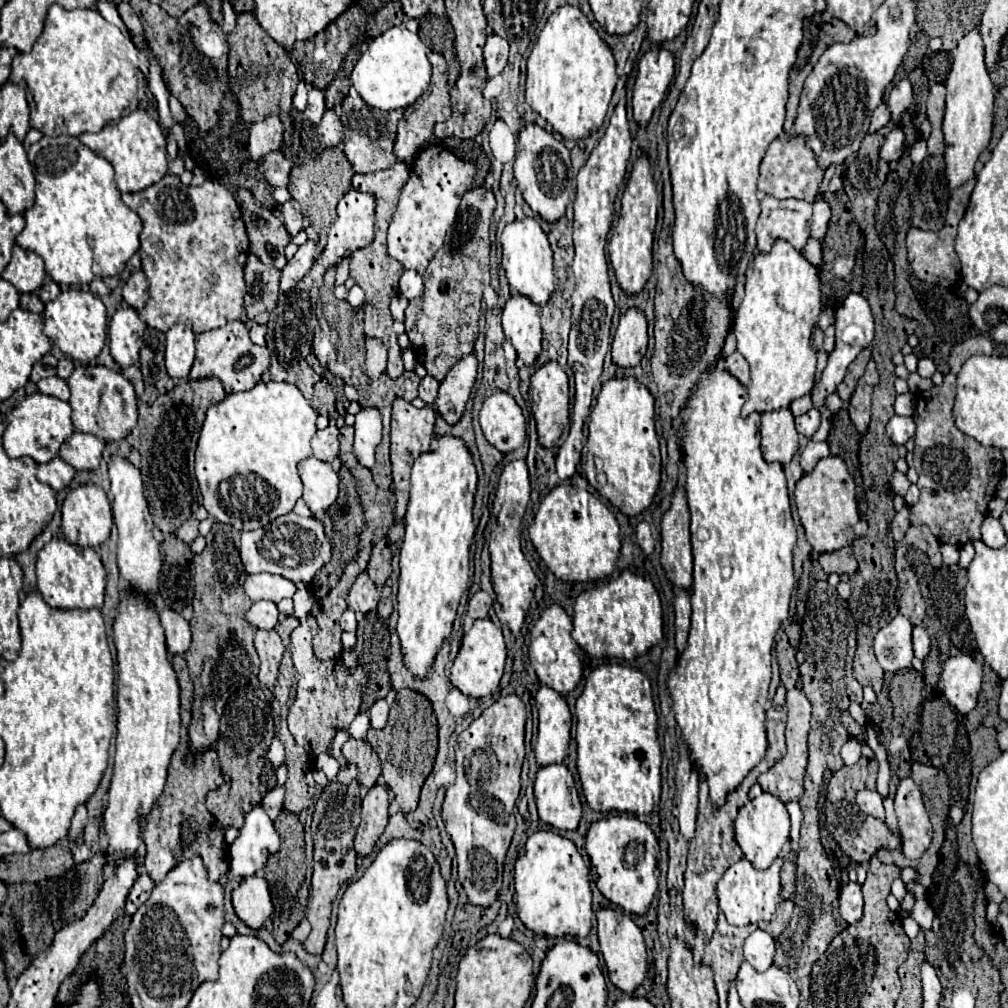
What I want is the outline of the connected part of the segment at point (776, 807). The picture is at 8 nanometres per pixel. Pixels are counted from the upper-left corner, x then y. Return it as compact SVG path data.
M764 792L762 796L758 796L754 800L748 800L738 810L738 816L734 822L736 842L738 842L744 858L748 862L752 862L752 866L756 870L766 870L772 864L772 860L780 854L782 846L788 842L788 832L790 832L790 818L788 818L786 806L768 792Z

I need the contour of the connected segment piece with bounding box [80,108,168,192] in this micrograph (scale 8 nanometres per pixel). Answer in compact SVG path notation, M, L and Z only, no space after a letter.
M138 108L124 116L118 124L106 126L96 134L82 134L80 142L88 146L98 156L106 158L116 170L116 186L120 192L140 192L156 184L168 170L166 166L166 136L158 120L154 120L146 110Z

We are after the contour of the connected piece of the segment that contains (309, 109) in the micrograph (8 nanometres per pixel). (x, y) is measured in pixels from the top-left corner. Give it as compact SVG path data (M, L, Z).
M310 86L308 88L308 106L306 106L306 112L304 112L304 118L312 124L320 122L322 114L326 110L326 104L324 104L324 92L316 86Z

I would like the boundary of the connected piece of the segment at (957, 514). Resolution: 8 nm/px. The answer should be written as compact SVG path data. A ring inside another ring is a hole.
M974 336L956 344L950 352L950 372L940 386L934 386L924 394L916 394L914 410L914 468L918 472L920 500L910 508L910 522L914 526L928 526L940 540L954 546L964 546L980 538L980 526L986 518L986 506L996 494L996 486L1004 476L1004 458L1000 448L982 446L974 438L962 434L954 426L952 406L956 396L956 374L962 364L974 354L992 354L992 340L986 336Z

